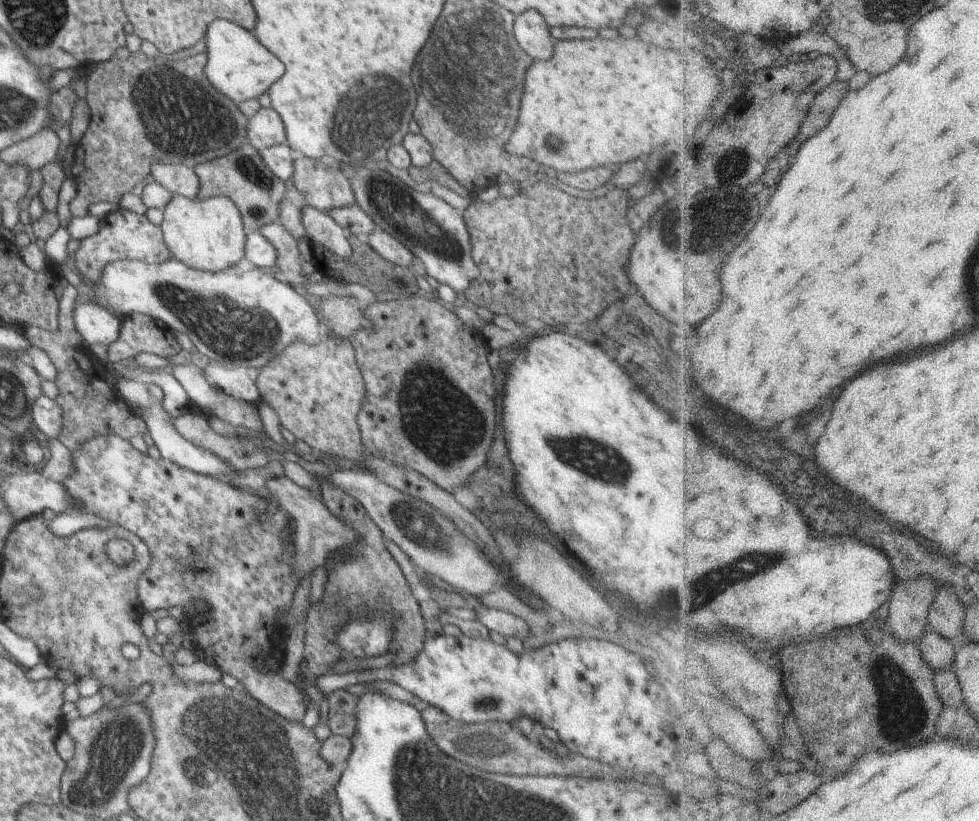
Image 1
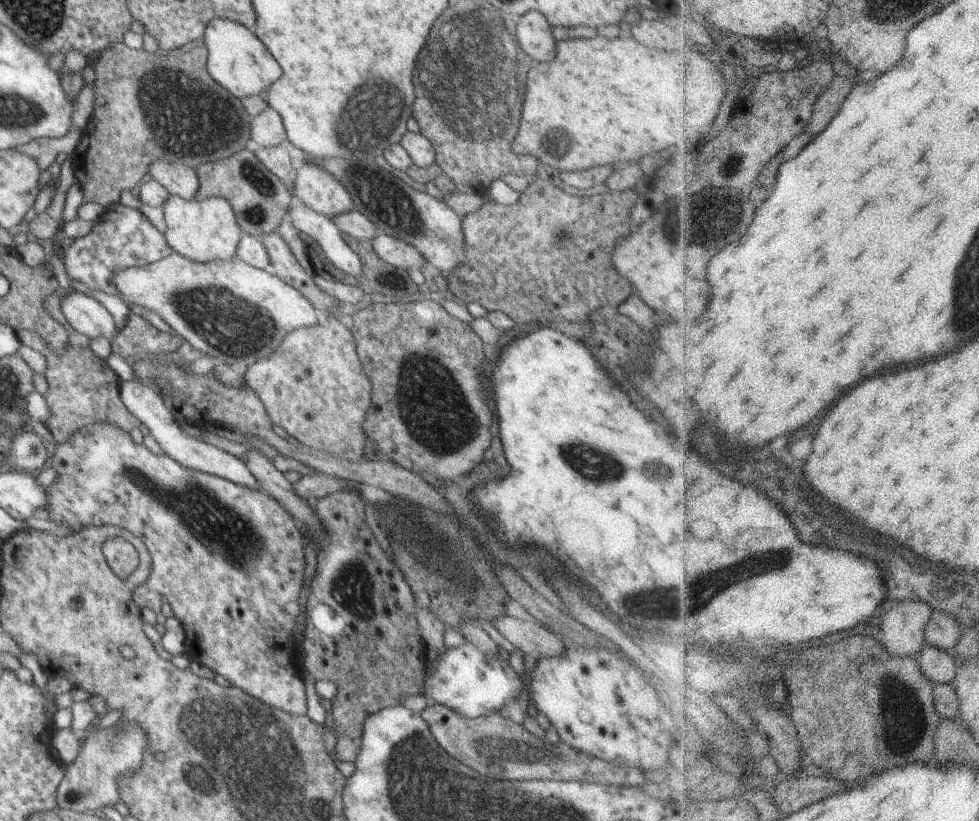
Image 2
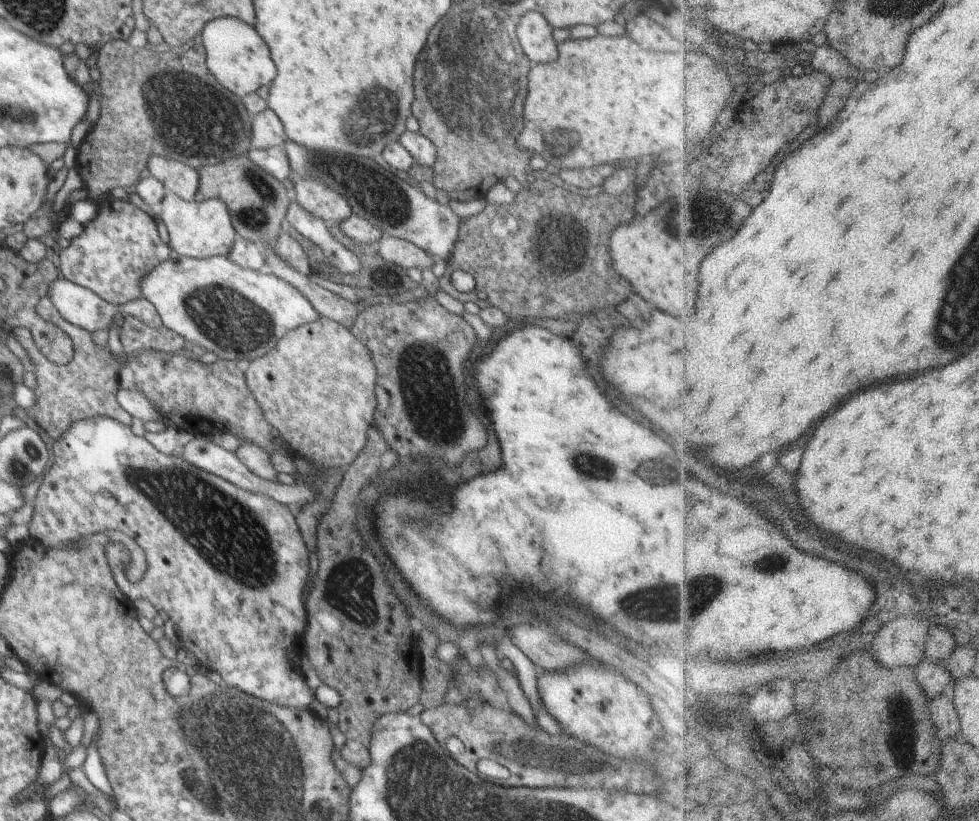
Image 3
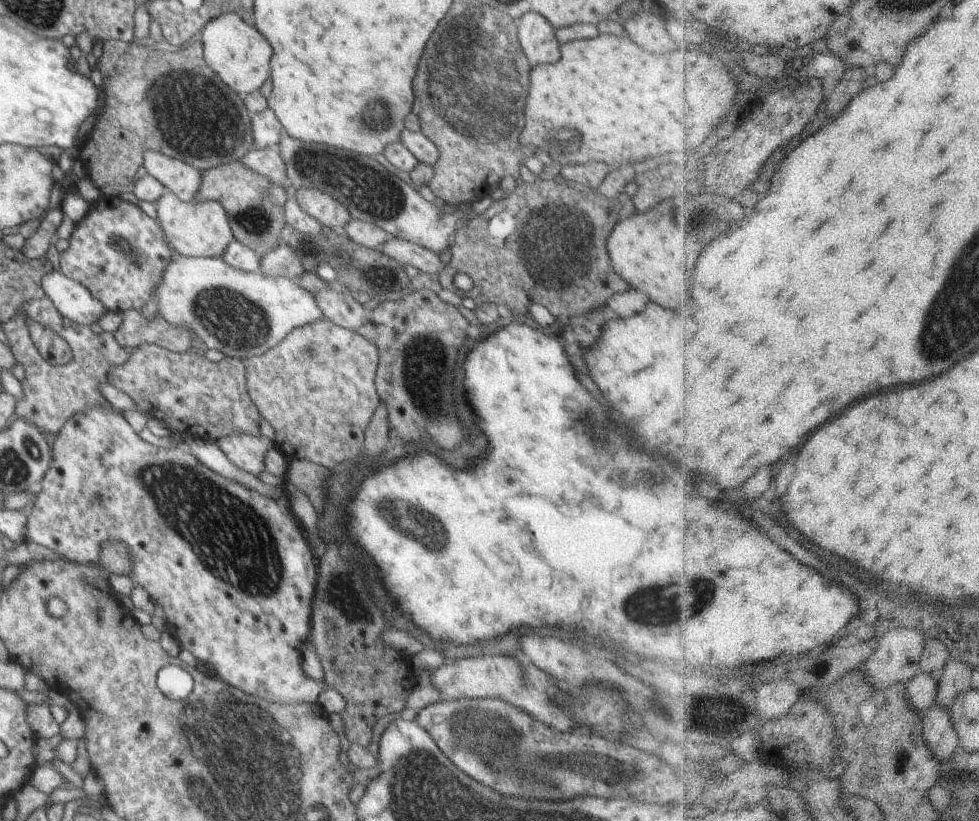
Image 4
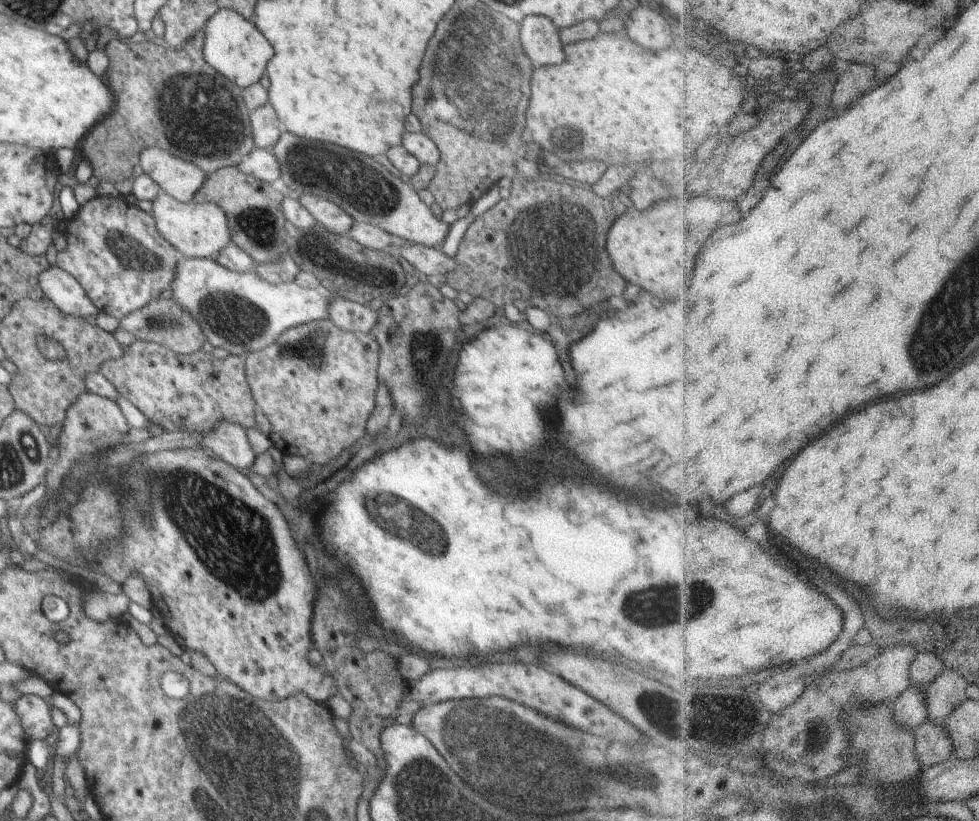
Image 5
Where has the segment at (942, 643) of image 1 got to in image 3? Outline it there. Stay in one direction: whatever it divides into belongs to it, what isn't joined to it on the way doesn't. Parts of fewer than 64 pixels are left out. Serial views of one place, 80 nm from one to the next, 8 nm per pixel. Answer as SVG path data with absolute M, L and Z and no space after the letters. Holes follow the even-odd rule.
M926 658L918 668L917 679L924 689L926 698L932 704L935 698L944 695L944 690L948 688L948 684L952 682L953 676L948 666L944 669L940 663L946 663L946 660L934 662Z

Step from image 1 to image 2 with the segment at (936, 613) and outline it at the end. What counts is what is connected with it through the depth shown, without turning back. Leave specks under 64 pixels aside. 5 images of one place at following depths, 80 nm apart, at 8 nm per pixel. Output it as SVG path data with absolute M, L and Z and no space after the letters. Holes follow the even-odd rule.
M938 612L931 618L927 628L926 644L937 649L954 653L962 638L960 623L946 612Z

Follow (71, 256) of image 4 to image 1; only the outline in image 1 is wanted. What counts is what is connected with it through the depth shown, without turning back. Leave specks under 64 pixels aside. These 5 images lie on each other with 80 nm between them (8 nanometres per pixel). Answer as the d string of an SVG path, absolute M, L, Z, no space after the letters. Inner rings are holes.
M119 206L106 218L100 219L98 234L89 236L80 242L80 248L74 254L77 274L86 278L87 282L98 283L103 277L106 264L114 260L138 260L148 264L160 264L172 258L173 254L166 246L161 227L152 224L146 215L136 214Z

